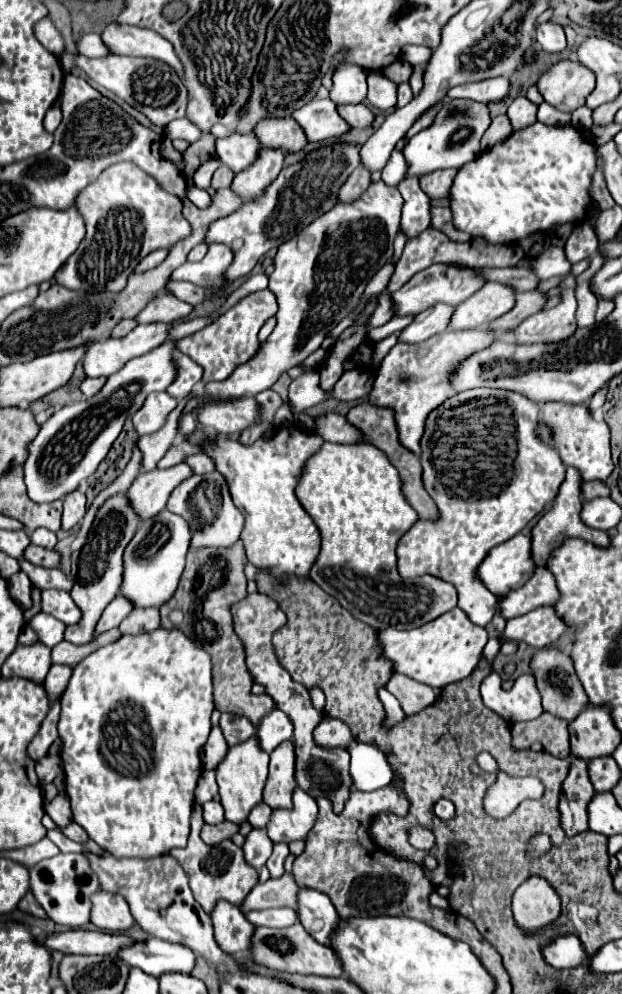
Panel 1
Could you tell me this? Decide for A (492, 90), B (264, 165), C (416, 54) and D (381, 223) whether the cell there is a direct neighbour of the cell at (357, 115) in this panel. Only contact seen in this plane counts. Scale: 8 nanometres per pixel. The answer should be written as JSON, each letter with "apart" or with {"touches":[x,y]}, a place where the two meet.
{"A":"apart","B":"apart","C":"apart","D":"apart"}

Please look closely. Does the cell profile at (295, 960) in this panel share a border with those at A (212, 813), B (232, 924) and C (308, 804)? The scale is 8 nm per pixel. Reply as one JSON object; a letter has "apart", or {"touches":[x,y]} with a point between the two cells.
{"A":"apart","B":{"touches":[250,939]},"C":"apart"}

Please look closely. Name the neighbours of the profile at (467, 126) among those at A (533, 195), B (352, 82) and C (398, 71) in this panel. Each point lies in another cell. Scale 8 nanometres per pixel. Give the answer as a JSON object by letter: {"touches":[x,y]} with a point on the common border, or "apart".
{"A":{"touches":[470,161]},"B":"apart","C":"apart"}

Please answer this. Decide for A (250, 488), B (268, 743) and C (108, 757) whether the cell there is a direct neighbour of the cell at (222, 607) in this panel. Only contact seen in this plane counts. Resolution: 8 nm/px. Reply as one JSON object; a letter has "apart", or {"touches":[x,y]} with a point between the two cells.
{"A":{"touches":[244,549]},"B":{"touches":[264,716]},"C":{"touches":[201,648]}}

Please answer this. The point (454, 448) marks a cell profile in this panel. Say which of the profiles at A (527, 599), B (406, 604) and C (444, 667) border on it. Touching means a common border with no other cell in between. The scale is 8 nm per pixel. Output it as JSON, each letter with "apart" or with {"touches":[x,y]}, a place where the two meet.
{"A":{"touches":[523,585]},"B":{"touches":[425,573]},"C":{"touches":[469,618]}}

